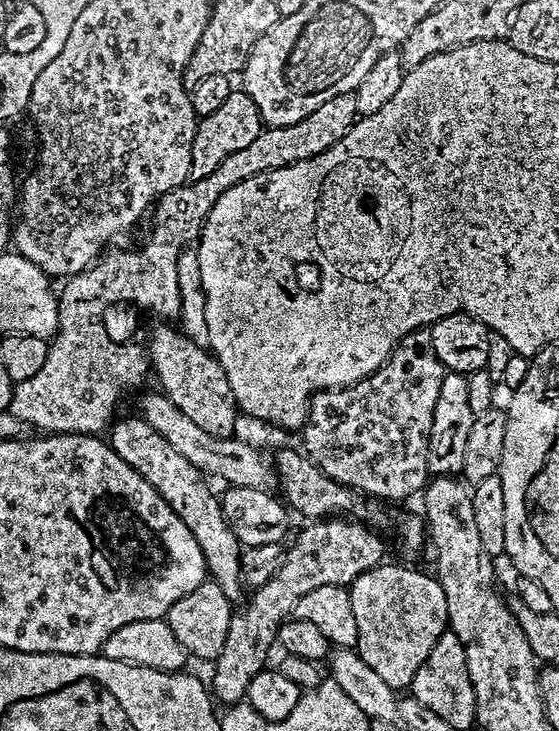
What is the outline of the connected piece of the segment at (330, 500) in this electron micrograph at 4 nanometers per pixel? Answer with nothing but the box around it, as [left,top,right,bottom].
[274,448,388,530]

